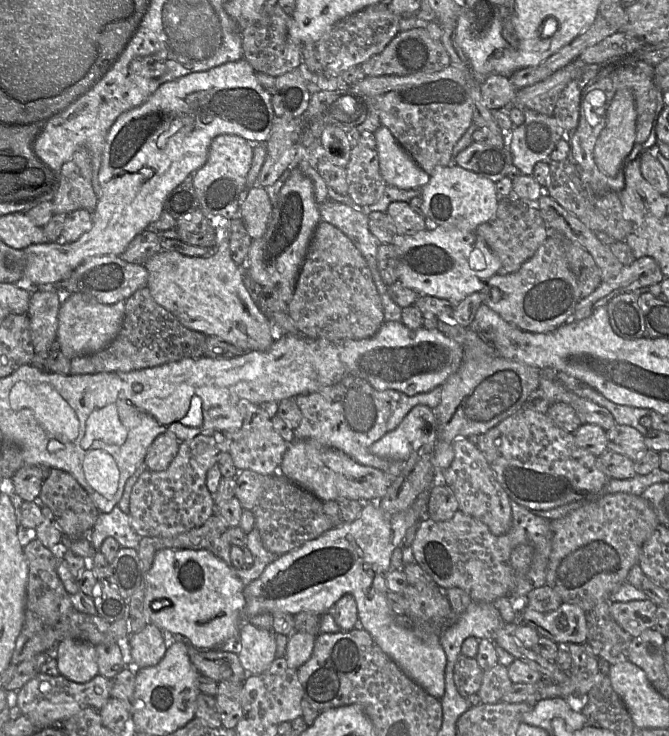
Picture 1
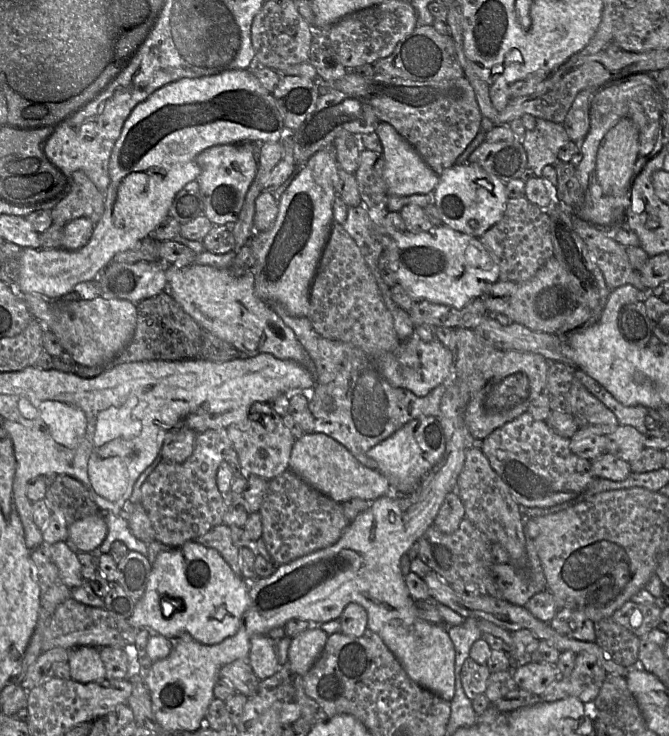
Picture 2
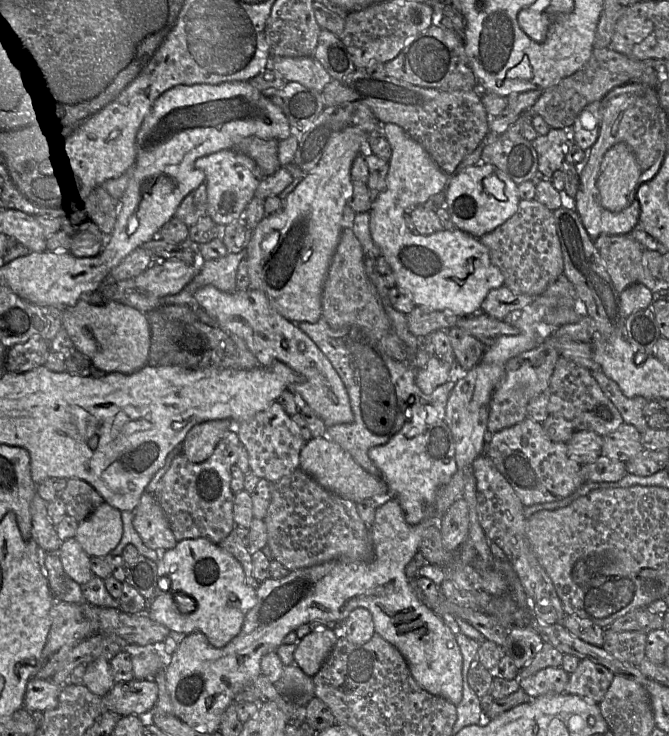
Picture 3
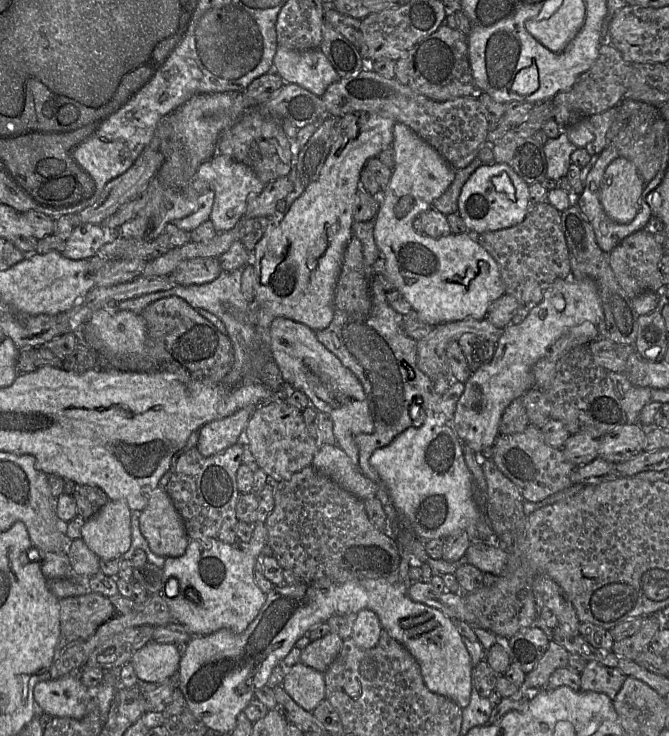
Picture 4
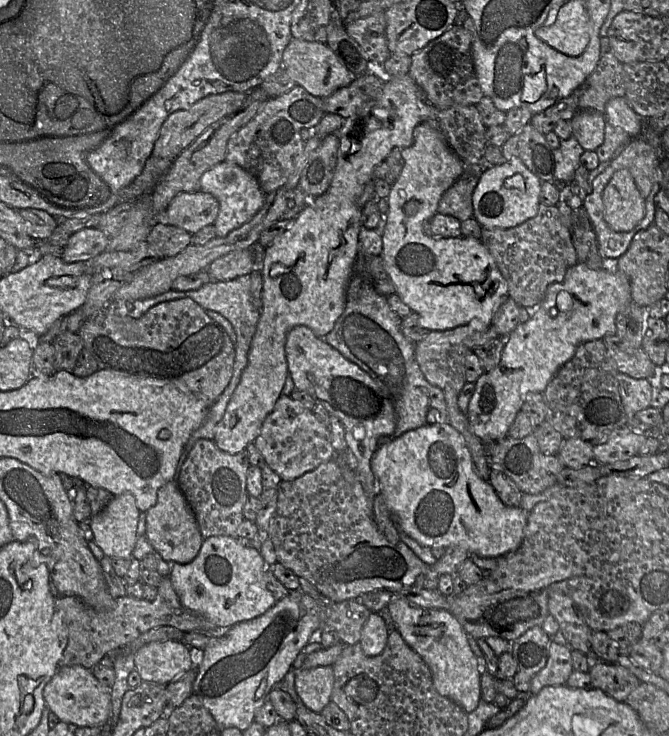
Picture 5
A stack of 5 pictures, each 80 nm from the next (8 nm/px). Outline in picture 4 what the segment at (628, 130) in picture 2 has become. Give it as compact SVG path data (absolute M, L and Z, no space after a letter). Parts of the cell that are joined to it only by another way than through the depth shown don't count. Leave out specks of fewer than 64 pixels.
M614 159L600 186L600 201L607 216L619 224L630 223L639 211L644 183L631 161Z

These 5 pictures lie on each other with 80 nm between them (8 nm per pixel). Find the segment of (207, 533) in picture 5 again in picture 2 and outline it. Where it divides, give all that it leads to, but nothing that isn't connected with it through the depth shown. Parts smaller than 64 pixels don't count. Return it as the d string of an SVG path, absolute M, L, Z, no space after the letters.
M227 429L207 430L197 434L192 454L181 463L161 459L141 486L140 503L146 510L155 531L155 539L167 547L178 547L188 540L196 540L213 527L223 524L225 511L224 495L219 491L216 475L224 461L225 451L232 448Z

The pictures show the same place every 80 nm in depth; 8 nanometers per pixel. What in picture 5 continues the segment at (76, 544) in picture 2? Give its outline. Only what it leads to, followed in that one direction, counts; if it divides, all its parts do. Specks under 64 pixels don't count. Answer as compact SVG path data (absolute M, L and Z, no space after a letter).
M131 494L113 496L98 514L89 519L92 541L110 559L130 558L136 541L139 516L140 511Z

